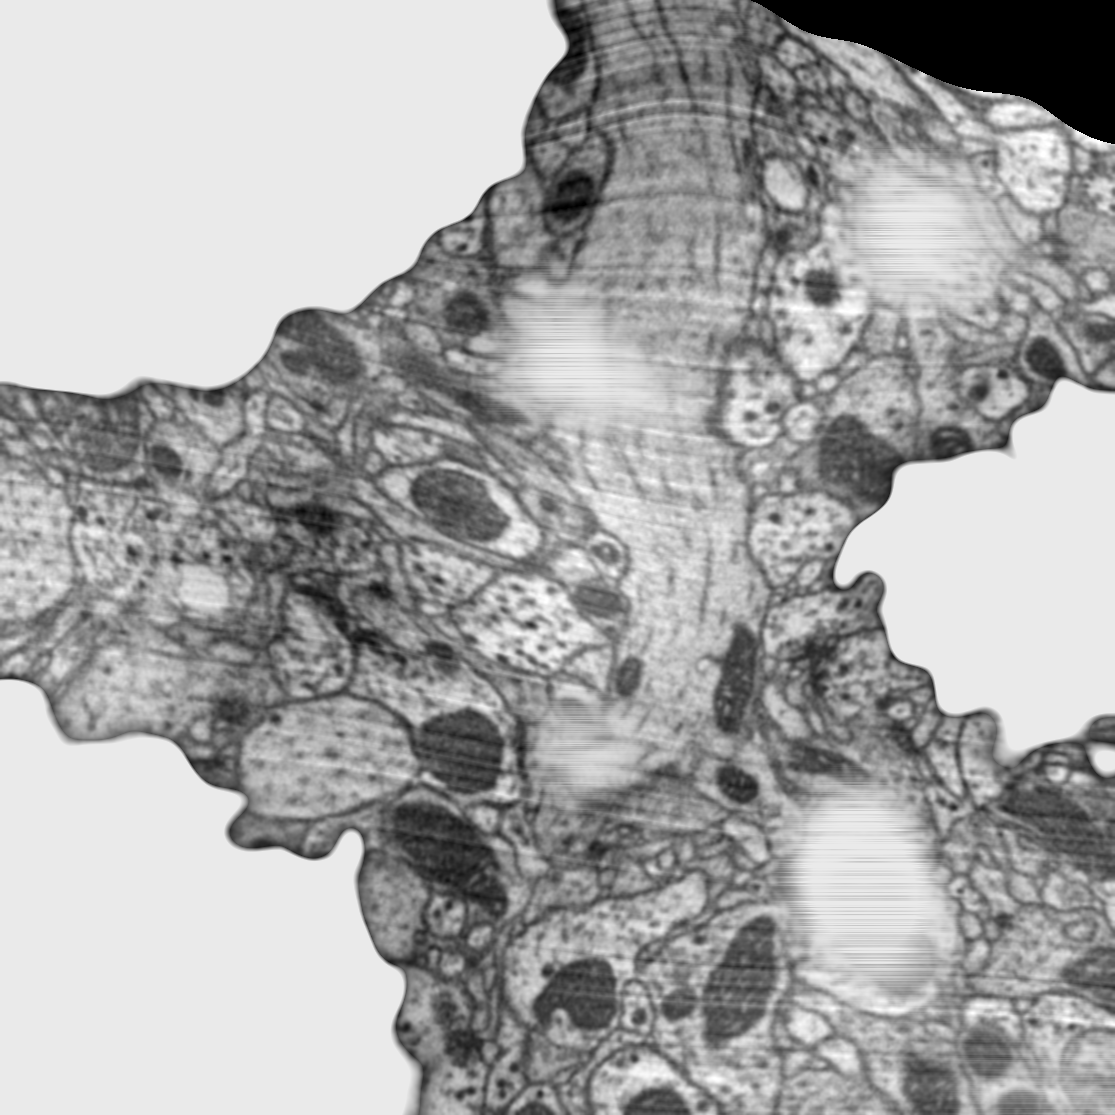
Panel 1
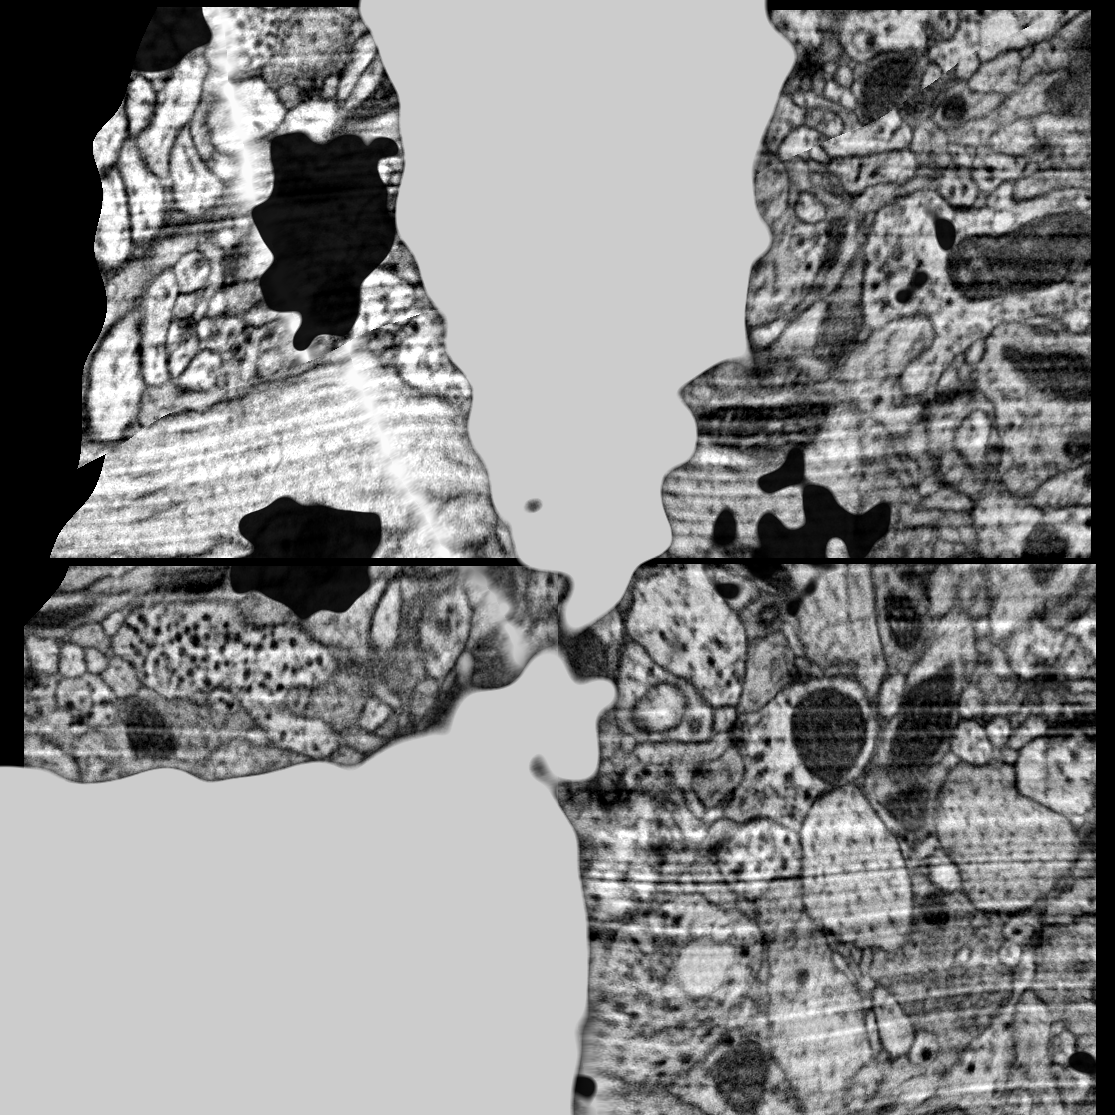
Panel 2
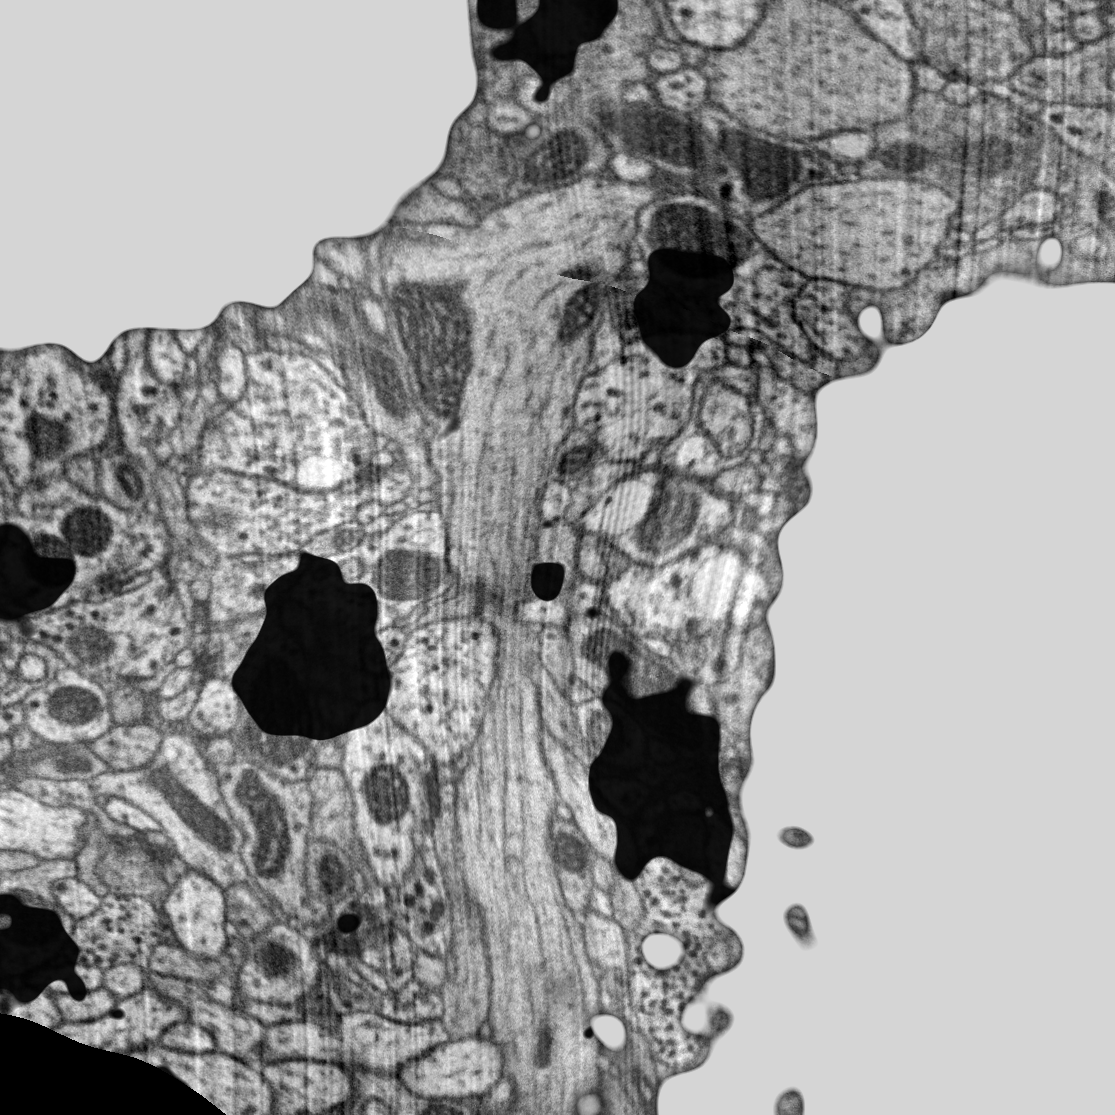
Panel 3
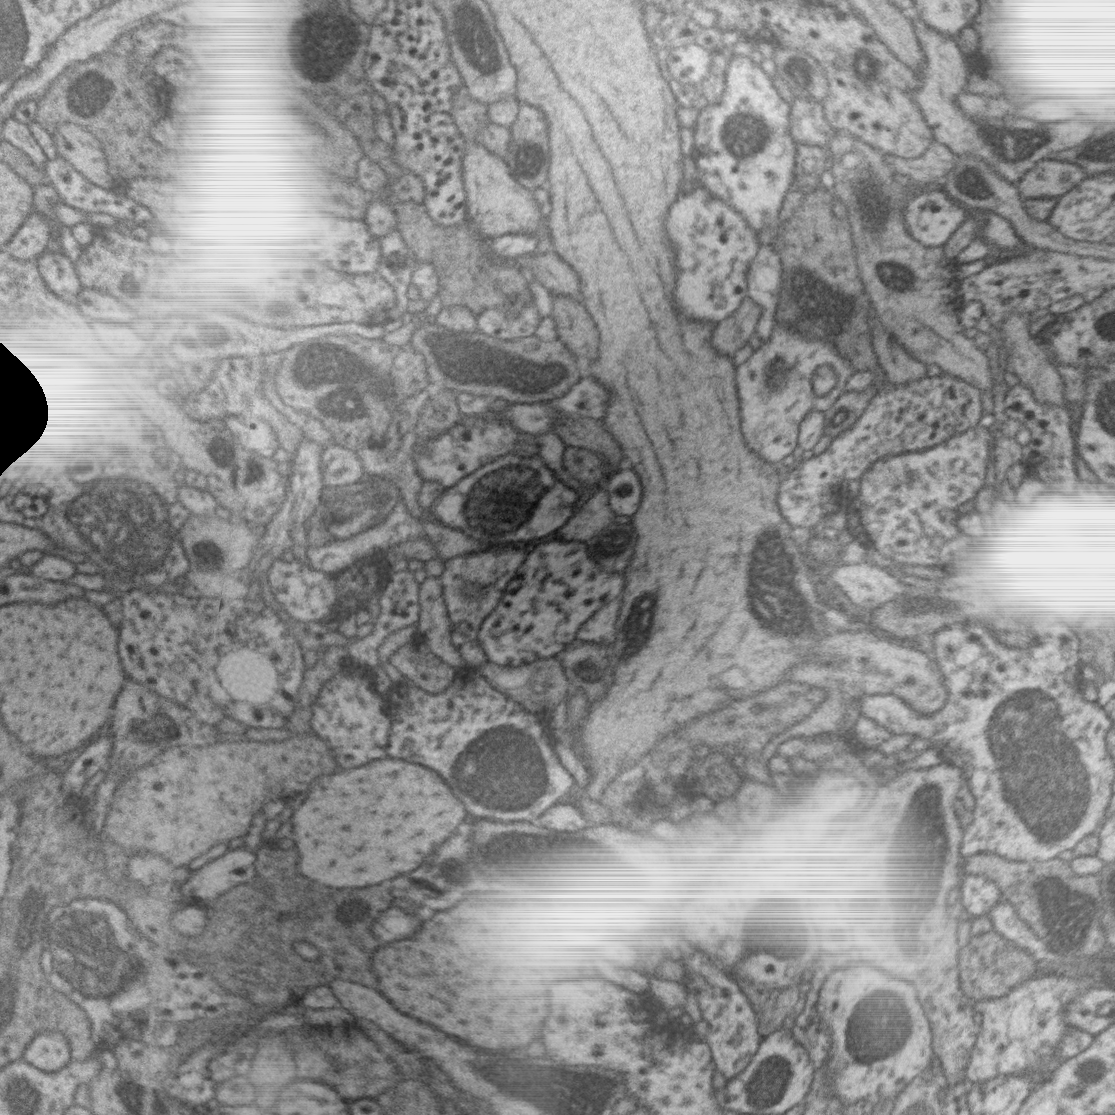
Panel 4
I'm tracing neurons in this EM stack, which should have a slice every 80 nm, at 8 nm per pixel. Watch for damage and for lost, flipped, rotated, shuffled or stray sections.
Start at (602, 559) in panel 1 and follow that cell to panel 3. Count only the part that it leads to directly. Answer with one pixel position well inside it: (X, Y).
(553, 502)

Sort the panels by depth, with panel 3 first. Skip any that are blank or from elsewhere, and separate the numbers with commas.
3, 2, 4, 1

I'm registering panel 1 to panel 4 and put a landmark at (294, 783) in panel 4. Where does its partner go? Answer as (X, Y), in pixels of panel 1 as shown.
(248, 703)

